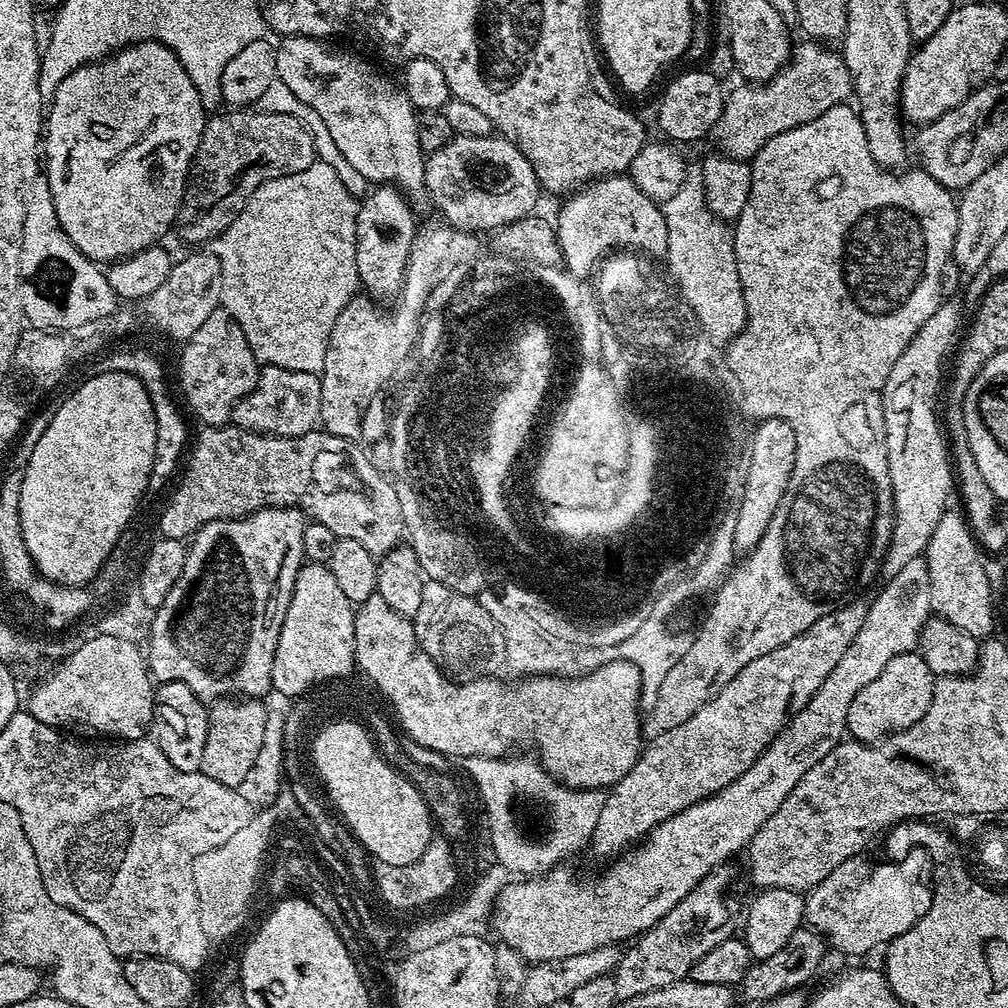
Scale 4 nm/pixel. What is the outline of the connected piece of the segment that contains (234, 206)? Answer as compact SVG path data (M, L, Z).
M220 110L207 117L204 133L196 147L196 156L186 176L184 200L180 204L180 212L176 216L175 231L188 246L204 246L215 241L238 218L238 214L246 206L250 194L258 190L266 182L274 178L282 178L296 174L317 161L313 136L300 119L293 115L260 112L257 110Z

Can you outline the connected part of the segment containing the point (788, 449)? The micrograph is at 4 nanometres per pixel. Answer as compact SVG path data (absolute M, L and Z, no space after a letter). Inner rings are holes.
M770 418L757 423L752 438L749 472L738 500L738 526L734 530L734 542L744 554L751 552L762 534L766 534L766 526L770 518L774 518L774 510L778 502L782 502L784 491L790 482L796 453L794 426L790 426L790 422L782 418Z

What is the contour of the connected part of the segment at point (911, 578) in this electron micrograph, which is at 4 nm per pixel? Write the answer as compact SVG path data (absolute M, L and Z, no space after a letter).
M927 559L906 562L906 566L902 566L902 570L898 570L898 574L890 577L887 583L877 594L876 601L873 599L869 603L866 622L862 622L862 630L854 634L854 642L850 642L850 650L842 654L842 662L834 666L830 678L822 682L818 694L814 694L814 698L810 698L810 702L789 722L787 728L777 734L774 742L770 742L770 746L756 759L754 766L746 770L746 774L710 798L674 814L653 828L631 851L613 859L609 863L612 865L589 884L579 884L572 877L571 870L564 868L568 866L554 867L543 876L516 878L513 884L505 883L499 889L494 907L495 919L500 919L503 947L513 948L525 962L541 964L574 958L574 954L586 954L590 950L598 950L598 946L623 945L670 914L670 910L674 910L674 906L678 906L678 902L682 902L682 898L686 898L686 894L690 894L690 890L694 890L694 886L698 886L706 874L710 874L720 864L731 861L735 852L743 853L757 830L772 817L778 806L782 806L786 794L798 786L798 778L802 778L810 766L822 762L822 758L826 758L826 754L830 754L830 750L834 750L834 746L845 739L850 702L854 702L858 690L874 682L874 678L886 670L886 662L890 662L890 658L898 658L898 654L911 652L919 645L920 627L933 615Z

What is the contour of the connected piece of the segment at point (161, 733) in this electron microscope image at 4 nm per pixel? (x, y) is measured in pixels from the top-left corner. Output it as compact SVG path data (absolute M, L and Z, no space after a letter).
M175 680L160 684L152 698L151 739L170 758L170 766L183 772L198 772L202 766L202 754L205 751L208 732L208 708L190 686Z

